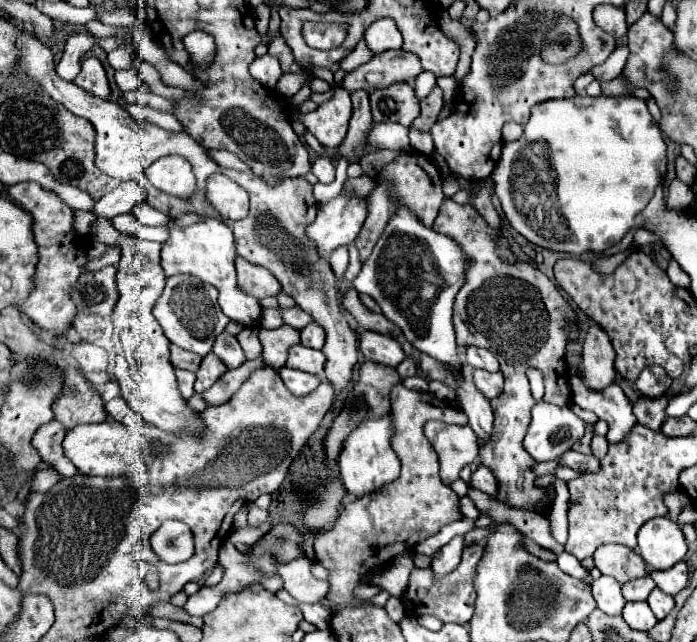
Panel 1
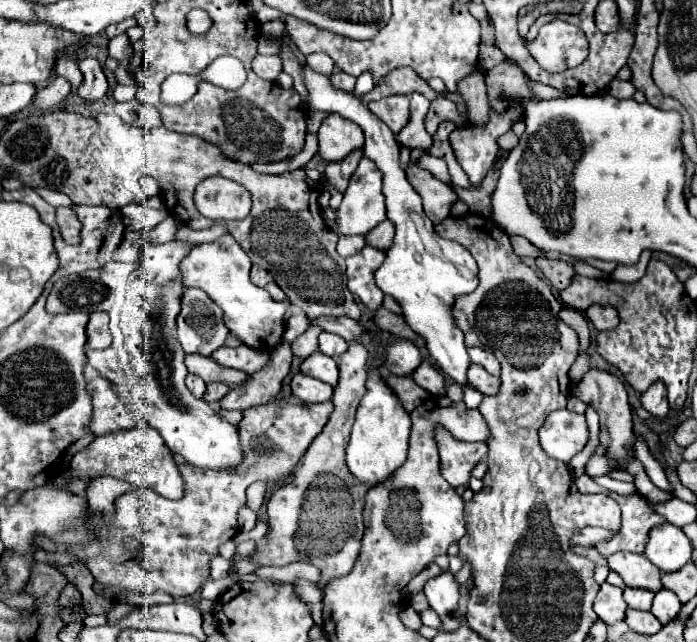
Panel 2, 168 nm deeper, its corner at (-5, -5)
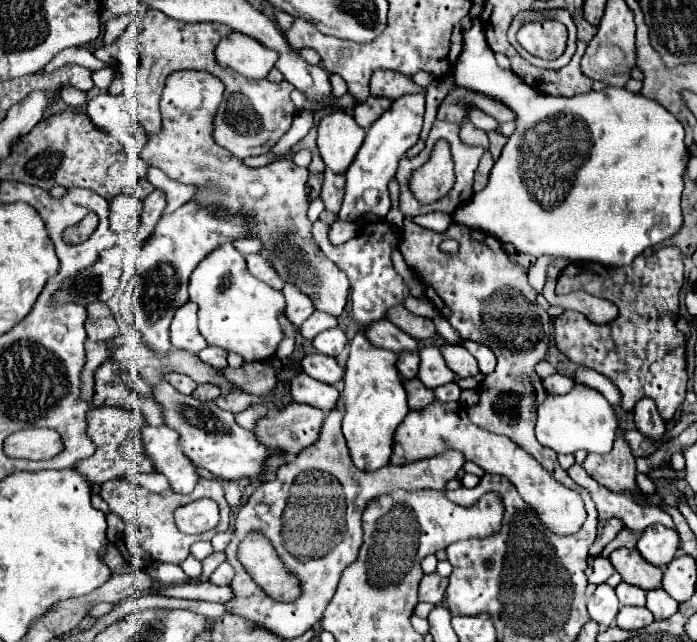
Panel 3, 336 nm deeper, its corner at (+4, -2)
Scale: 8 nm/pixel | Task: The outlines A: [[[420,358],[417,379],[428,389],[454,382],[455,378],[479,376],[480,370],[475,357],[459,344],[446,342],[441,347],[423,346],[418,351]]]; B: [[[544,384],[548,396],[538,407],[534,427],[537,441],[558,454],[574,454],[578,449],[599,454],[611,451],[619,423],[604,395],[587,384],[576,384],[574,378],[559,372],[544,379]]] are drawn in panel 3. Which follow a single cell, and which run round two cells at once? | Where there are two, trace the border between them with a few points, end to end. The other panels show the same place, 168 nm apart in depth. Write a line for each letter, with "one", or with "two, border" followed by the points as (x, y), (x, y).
A: two, border (440, 347), (439, 349), (445, 364), (456, 377)
B: two, border (576, 384), (566, 393), (548, 394)

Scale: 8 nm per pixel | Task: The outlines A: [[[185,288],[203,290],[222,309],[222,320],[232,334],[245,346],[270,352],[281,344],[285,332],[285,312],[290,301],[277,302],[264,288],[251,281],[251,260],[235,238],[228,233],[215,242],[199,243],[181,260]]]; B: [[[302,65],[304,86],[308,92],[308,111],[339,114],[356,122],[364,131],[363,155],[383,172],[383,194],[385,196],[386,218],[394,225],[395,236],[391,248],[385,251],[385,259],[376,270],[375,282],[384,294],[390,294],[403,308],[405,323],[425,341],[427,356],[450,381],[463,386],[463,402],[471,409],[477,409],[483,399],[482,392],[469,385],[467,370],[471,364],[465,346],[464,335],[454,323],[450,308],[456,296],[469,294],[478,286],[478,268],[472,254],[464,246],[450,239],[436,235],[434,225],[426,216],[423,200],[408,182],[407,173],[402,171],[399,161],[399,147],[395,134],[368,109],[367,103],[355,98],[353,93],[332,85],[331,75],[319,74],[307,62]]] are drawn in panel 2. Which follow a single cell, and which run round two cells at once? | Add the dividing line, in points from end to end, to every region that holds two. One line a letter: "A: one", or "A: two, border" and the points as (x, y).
A: one
B: one

